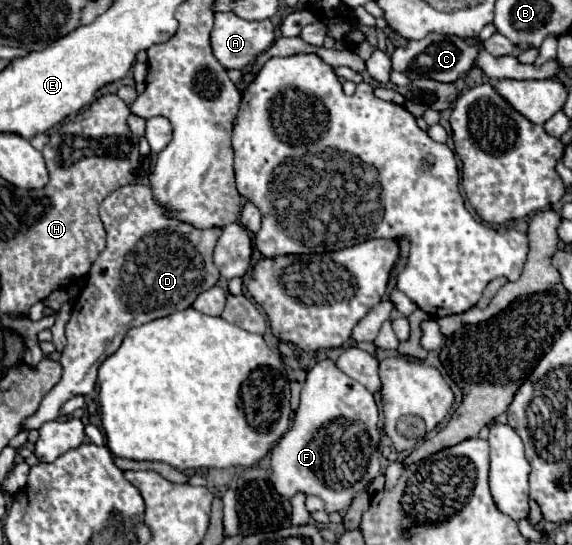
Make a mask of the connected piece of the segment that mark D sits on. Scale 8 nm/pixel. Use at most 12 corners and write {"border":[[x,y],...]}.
{"border":[[150,184],[100,206],[108,240],[66,324],[62,380],[22,428],[94,390],[128,328],[218,282],[222,228]]}

